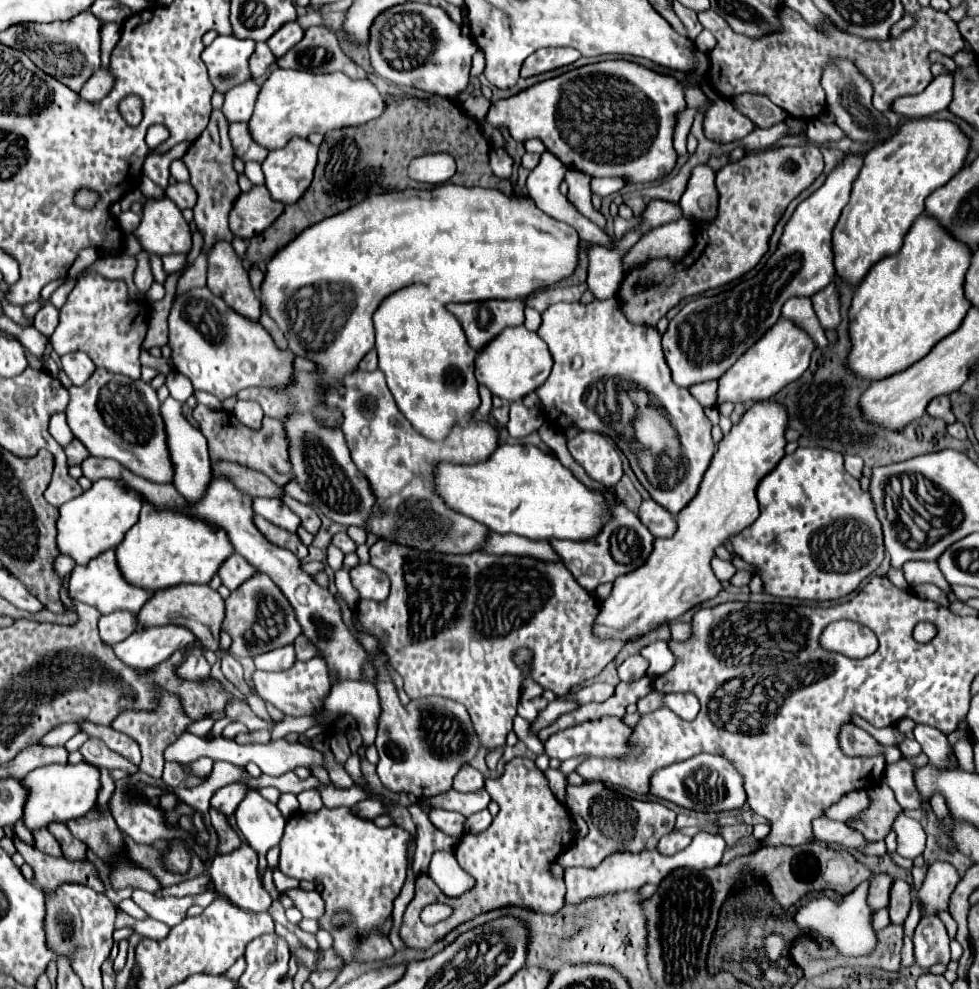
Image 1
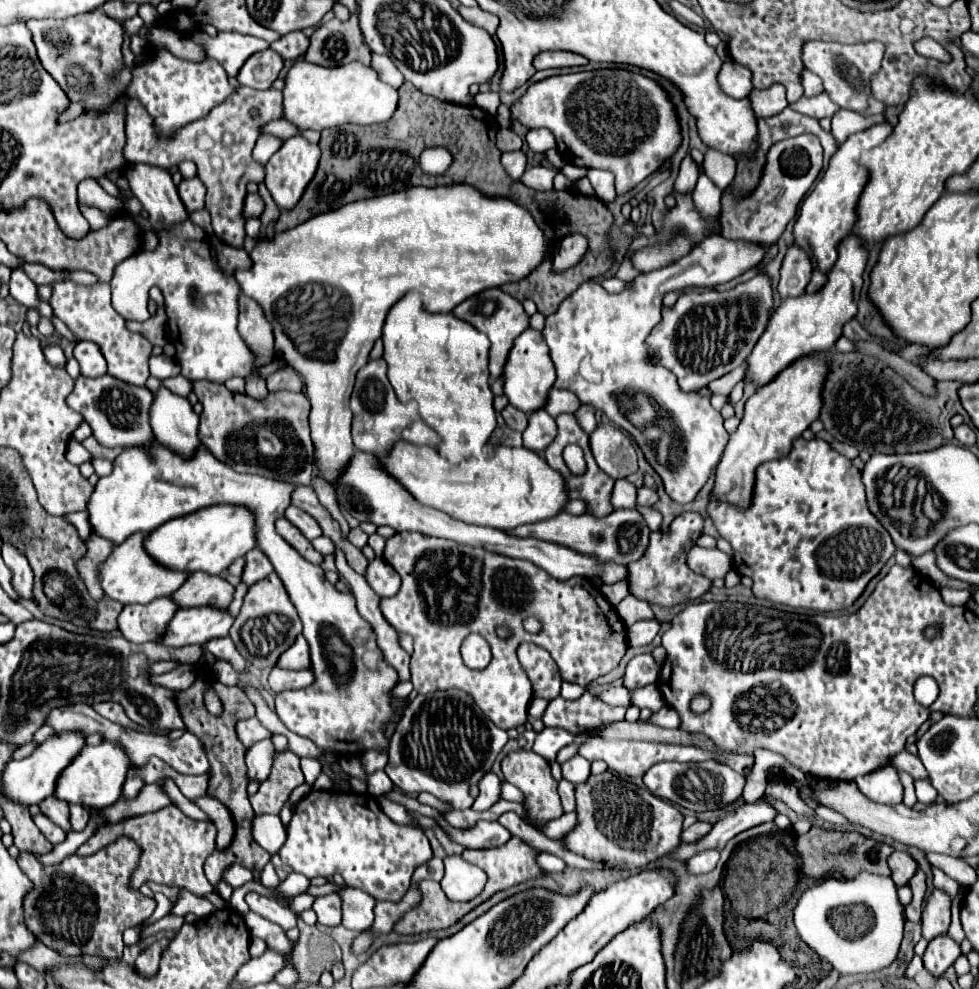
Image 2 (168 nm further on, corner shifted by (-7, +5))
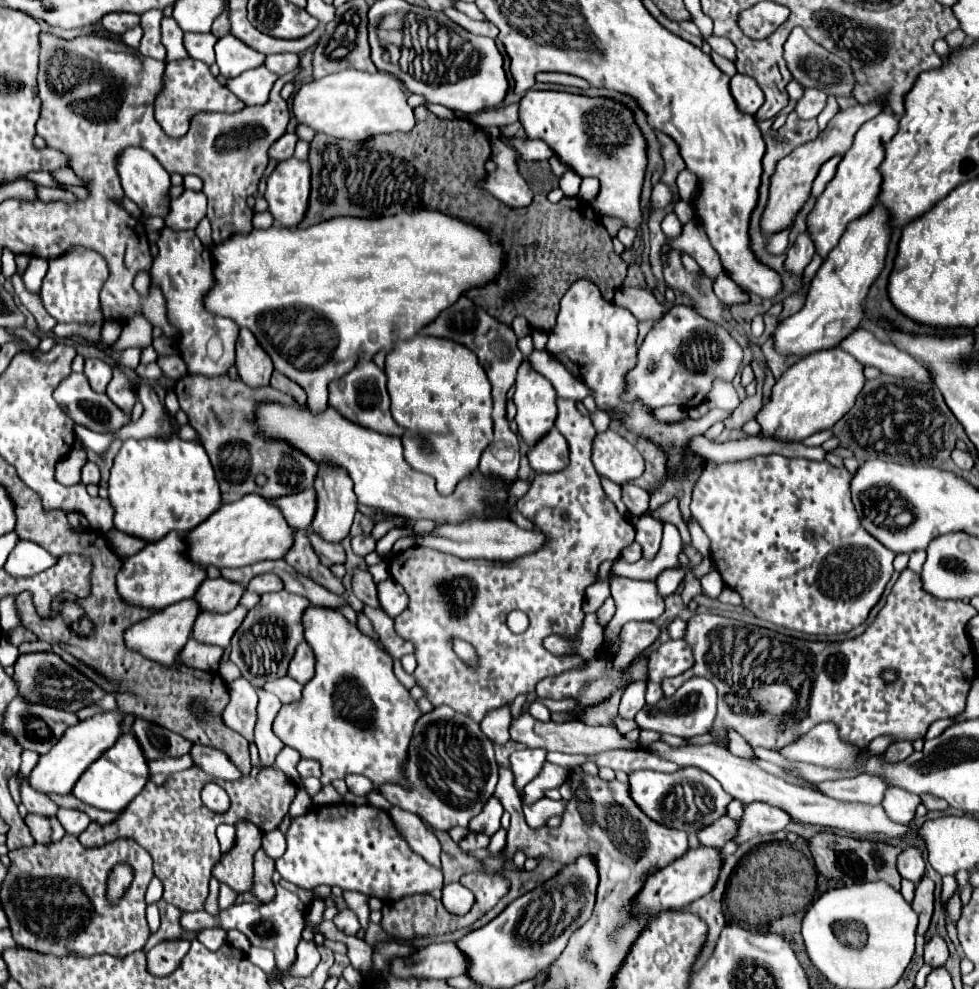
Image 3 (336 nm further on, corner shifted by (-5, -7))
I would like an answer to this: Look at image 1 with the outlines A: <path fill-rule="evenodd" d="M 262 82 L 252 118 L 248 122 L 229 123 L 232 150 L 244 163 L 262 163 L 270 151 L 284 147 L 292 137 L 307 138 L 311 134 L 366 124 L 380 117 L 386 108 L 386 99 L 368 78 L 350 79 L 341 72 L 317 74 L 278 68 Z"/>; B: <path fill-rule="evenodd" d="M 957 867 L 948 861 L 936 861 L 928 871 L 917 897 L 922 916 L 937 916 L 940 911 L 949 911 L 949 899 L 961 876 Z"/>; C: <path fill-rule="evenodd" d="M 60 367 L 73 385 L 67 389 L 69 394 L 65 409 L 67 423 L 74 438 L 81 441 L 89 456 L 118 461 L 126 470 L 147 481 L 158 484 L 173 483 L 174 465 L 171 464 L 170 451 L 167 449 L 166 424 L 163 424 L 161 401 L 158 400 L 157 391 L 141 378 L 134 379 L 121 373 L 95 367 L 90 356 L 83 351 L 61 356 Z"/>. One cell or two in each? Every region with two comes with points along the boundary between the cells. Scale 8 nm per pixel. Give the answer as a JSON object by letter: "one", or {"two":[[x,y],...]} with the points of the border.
{"A":{"two":[[247,122],[250,136],[268,152]]},"B":"one","C":{"two":[[96,367],[83,384],[73,386]]}}

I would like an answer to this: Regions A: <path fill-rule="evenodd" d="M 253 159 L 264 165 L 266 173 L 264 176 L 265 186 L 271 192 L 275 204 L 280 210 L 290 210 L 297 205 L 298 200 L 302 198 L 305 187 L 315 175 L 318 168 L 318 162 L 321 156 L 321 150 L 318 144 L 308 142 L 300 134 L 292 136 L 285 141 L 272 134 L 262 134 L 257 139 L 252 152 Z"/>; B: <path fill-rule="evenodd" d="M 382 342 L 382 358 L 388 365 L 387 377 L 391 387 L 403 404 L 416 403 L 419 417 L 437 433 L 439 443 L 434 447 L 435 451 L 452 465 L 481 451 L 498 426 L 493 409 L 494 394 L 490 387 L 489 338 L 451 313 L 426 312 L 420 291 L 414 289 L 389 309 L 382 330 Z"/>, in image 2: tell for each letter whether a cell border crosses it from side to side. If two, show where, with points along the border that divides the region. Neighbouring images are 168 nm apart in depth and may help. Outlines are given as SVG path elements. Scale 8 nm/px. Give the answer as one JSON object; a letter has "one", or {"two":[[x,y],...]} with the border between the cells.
{"A":{"two":[[284,141],[266,161],[266,165]]},"B":"one"}

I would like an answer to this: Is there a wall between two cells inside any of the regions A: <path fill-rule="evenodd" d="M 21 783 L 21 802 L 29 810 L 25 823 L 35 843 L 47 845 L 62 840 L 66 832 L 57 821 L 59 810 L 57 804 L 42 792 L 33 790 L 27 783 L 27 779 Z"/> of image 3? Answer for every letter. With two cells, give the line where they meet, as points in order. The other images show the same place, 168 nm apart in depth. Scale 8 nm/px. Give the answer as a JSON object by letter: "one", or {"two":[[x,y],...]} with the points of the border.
{"A":{"two":[[29,813],[44,815],[48,818],[56,817]]}}

